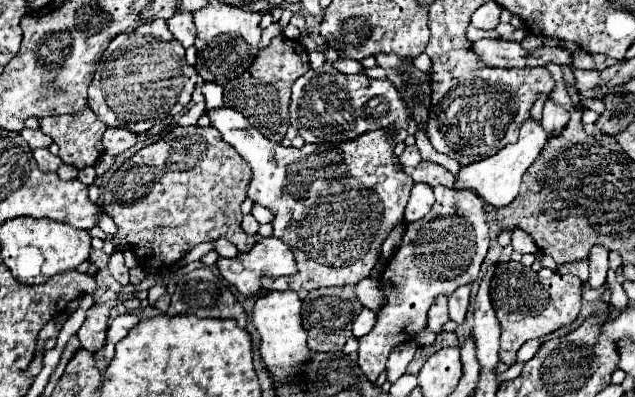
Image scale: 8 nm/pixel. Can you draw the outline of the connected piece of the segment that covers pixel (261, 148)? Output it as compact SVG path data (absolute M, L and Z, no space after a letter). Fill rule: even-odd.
M215 108L209 110L207 116L211 120L211 126L221 132L223 140L229 142L249 162L253 170L249 198L273 210L273 234L283 240L295 254L299 272L295 276L263 280L265 288L293 290L299 294L299 298L305 298L311 290L323 286L357 284L371 274L373 266L379 260L381 244L393 230L393 226L403 218L403 210L413 188L411 176L405 174L403 168L393 160L393 138L387 138L383 130L373 130L351 142L341 142L335 146L305 144L301 150L297 150L267 140L245 120L243 114L233 108Z

